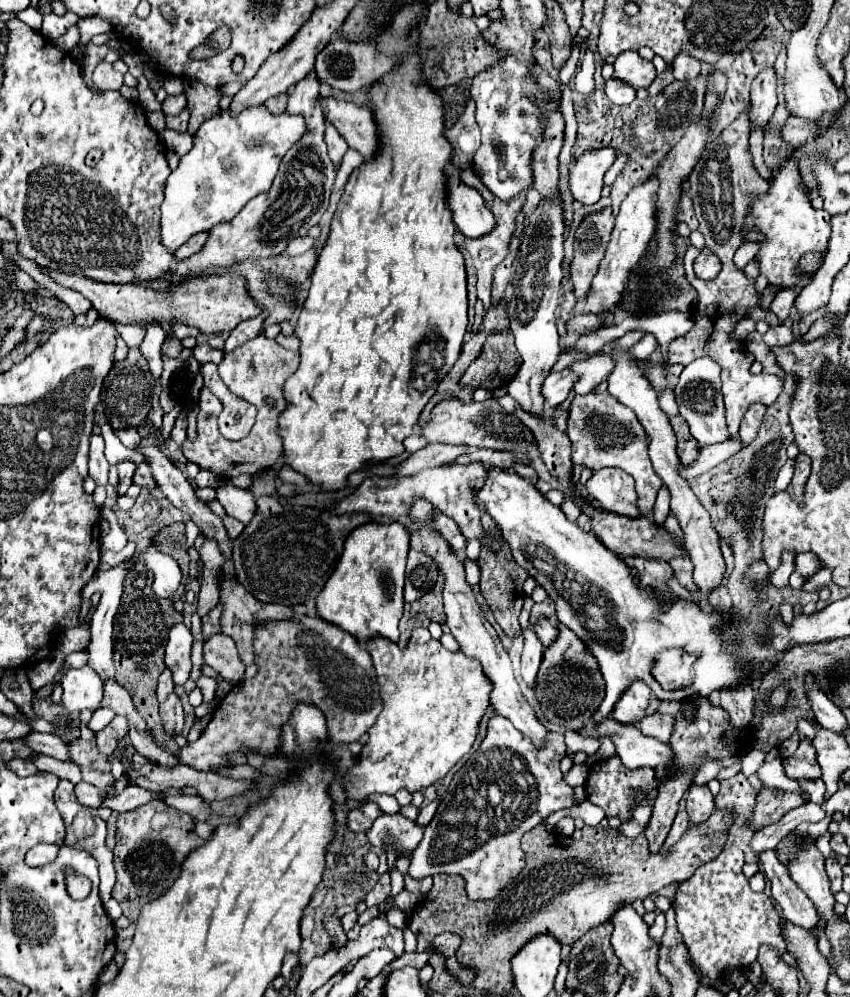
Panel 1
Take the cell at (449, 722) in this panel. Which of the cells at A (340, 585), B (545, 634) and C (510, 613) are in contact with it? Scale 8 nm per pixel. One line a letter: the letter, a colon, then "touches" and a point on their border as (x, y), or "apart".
A: touches (381, 636)
B: apart
C: apart

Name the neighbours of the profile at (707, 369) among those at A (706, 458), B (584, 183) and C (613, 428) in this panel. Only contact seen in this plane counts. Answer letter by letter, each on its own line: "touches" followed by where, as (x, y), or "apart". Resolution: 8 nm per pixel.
A: touches (715, 443)
B: apart
C: apart

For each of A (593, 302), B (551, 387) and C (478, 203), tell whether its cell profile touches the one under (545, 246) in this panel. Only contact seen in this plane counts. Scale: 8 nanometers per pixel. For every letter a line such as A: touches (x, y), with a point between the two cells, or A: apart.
A: apart
B: touches (541, 391)
C: apart

